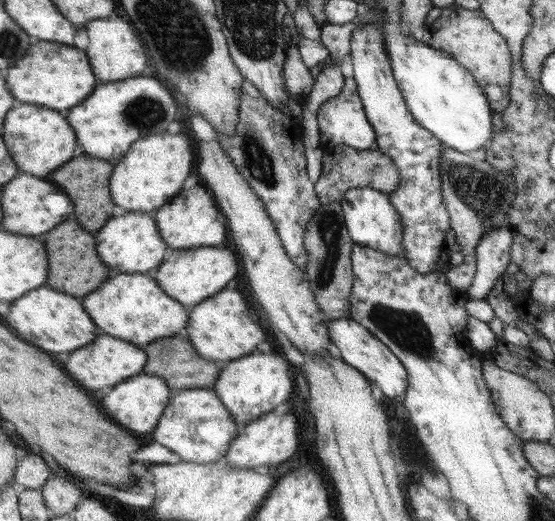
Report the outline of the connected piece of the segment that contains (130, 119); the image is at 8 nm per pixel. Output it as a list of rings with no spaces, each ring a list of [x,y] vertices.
[[[133,77],[121,81],[99,83],[87,100],[68,109],[66,118],[76,132],[79,152],[87,157],[112,163],[121,162],[132,146],[148,135],[166,132],[165,120],[177,118],[177,104],[169,90],[155,77]]]

